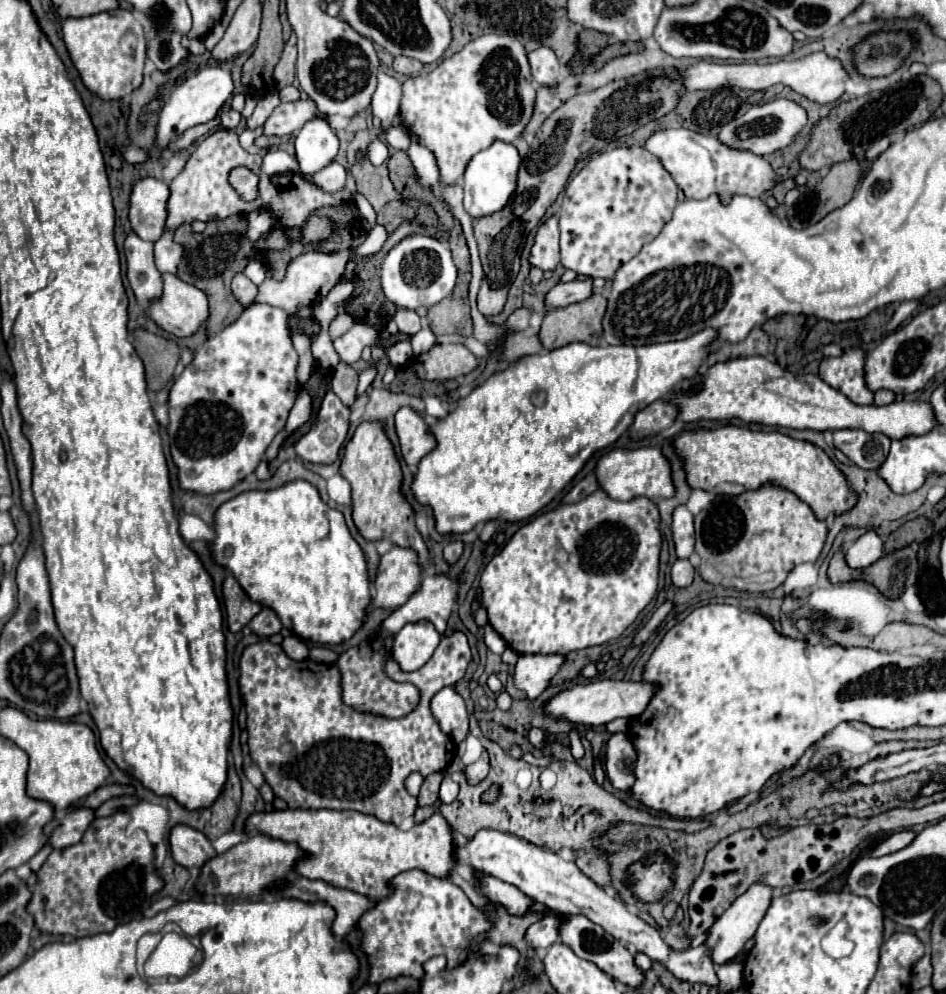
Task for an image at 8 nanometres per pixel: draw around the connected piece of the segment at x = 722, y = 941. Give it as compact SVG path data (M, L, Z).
M755 883L747 893L737 897L735 903L713 923L713 927L709 929L709 935L707 935L703 945L707 947L709 957L715 965L723 965L727 961L733 961L743 951L745 943L755 935L755 929L757 929L759 921L763 919L763 913L767 911L767 905L771 903L771 897L773 897L773 889L769 885Z

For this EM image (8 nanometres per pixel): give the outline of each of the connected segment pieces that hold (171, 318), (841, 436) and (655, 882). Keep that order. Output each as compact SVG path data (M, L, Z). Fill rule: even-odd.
M163 273L161 279L163 279L163 293L159 299L149 301L149 305L147 305L149 317L167 333L173 333L177 337L193 335L197 331L197 327L207 321L207 297L205 297L205 293L195 289L193 285L177 279L173 273Z
M863 429L833 431L833 445L841 449L855 465L863 469L879 469L887 459L891 439L883 433L867 433Z
M657 855L655 863L649 867L643 867L639 863L633 865L631 867L631 889L635 897L647 903L661 899L661 895L665 895L667 889L671 887L669 871L671 871L671 863L667 861L665 855Z

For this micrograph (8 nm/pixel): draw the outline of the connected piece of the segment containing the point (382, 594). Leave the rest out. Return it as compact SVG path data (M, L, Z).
M393 547L379 561L371 607L391 611L401 607L411 593L419 589L419 579L421 569L417 563L417 553L413 549Z

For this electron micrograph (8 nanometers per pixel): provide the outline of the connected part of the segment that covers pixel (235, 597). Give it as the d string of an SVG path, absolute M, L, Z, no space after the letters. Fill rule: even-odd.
M233 575L225 577L223 603L227 611L227 627L233 633L241 631L261 611L261 605L247 597L247 593L241 589L241 585Z

